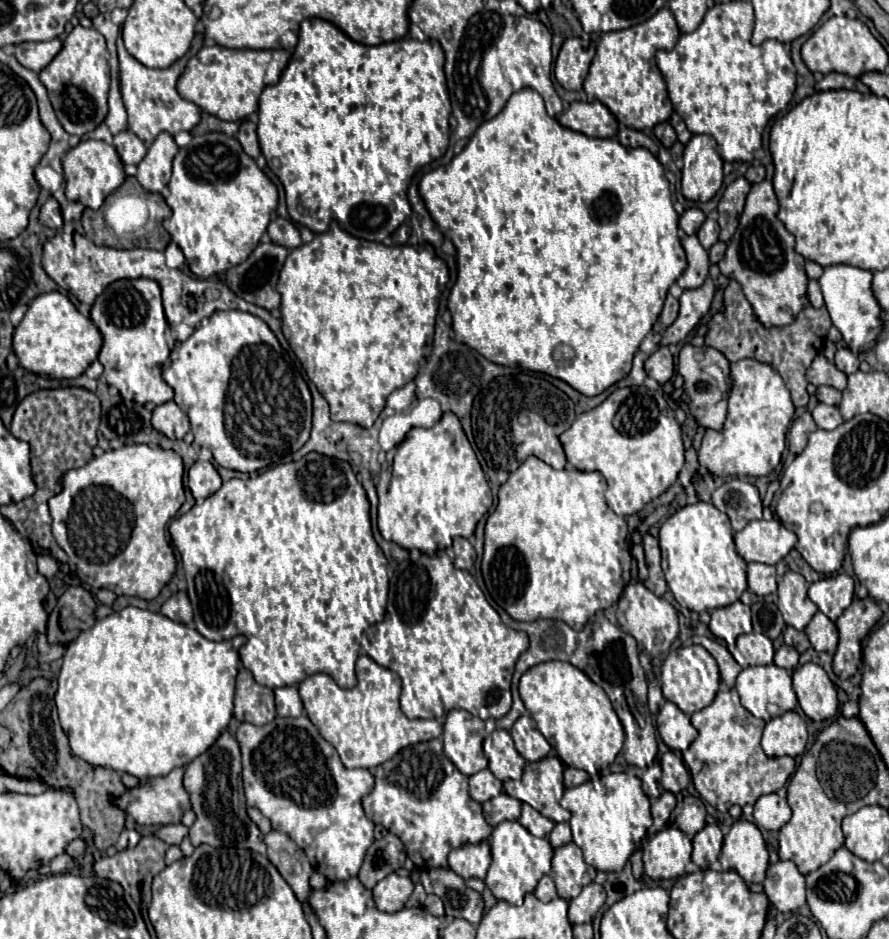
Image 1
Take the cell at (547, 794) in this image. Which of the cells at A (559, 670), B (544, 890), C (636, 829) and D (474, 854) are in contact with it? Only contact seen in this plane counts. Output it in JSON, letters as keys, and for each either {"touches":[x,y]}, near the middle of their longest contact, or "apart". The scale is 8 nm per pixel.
{"A":{"touches":[559,759]},"B":"apart","C":{"touches":[564,807]},"D":"apart"}

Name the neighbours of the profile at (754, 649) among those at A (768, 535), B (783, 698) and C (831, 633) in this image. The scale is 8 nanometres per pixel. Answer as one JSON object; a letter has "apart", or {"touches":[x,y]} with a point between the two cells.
{"A":"apart","B":{"touches":[756,665]},"C":"apart"}

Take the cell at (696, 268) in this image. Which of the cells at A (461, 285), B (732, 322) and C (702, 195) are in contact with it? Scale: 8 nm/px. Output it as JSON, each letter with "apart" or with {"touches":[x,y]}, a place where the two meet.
{"A":{"touches":[685,255]},"B":"apart","C":"apart"}

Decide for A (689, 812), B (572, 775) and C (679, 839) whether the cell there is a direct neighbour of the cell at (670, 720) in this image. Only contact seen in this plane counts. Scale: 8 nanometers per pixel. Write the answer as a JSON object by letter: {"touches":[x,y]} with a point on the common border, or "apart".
{"A":"apart","B":"apart","C":"apart"}

